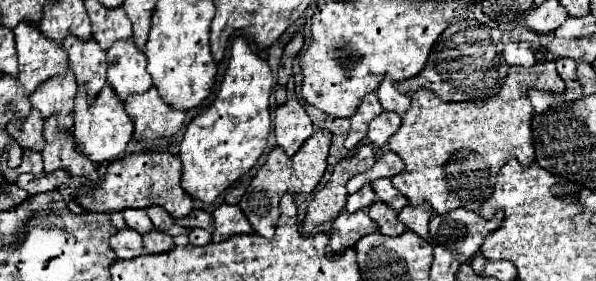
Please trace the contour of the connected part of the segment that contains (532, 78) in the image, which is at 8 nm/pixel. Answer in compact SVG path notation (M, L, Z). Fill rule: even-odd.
M540 62L530 68L510 66L500 94L486 102L444 104L430 90L414 92L410 110L402 114L398 134L388 140L388 148L406 164L406 170L392 178L394 188L414 206L428 202L434 214L448 214L456 208L478 212L482 202L494 192L494 178L506 160L516 158L524 166L536 162L530 126L534 116L528 100L530 88L554 94L566 90L556 64Z

